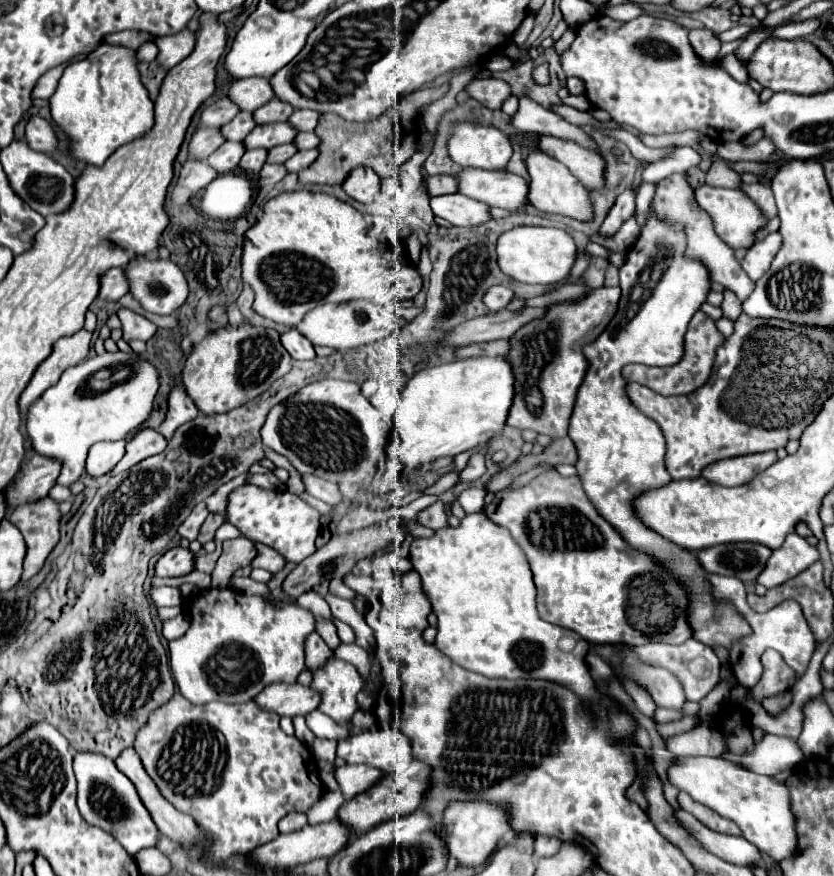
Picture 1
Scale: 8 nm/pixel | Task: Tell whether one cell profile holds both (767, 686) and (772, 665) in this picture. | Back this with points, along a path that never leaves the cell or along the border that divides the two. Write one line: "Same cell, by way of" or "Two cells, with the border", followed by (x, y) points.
Same cell, by way of (773, 676)

